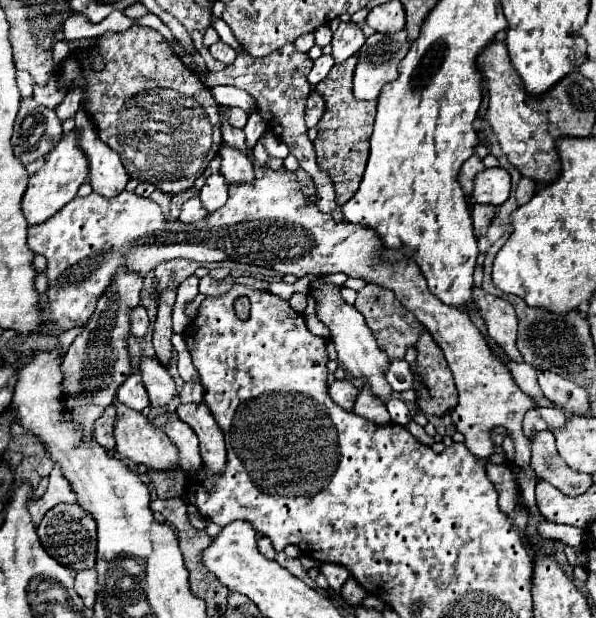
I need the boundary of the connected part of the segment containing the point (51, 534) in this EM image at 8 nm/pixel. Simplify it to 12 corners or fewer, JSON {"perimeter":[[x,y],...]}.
{"perimeter":[[77,502],[37,526],[47,554],[69,570],[95,566],[97,524]]}

